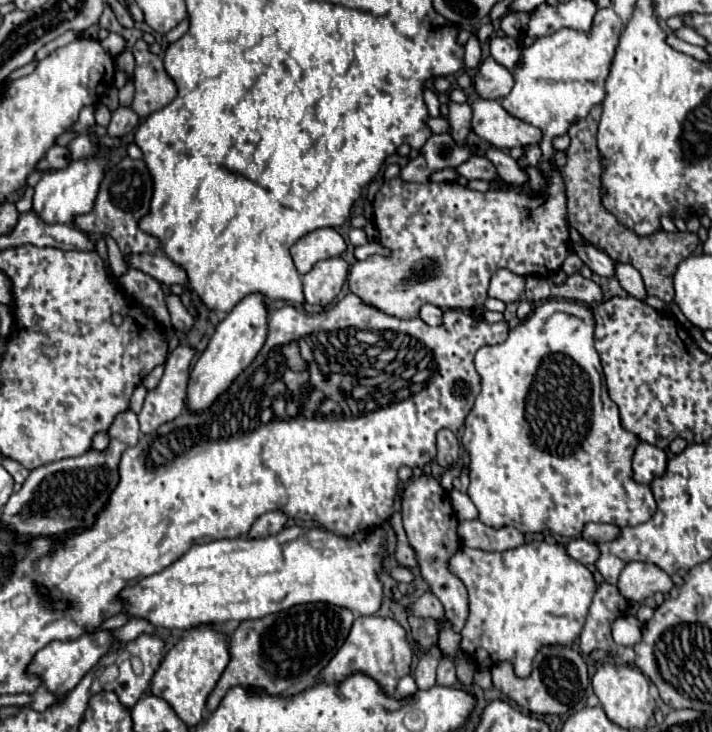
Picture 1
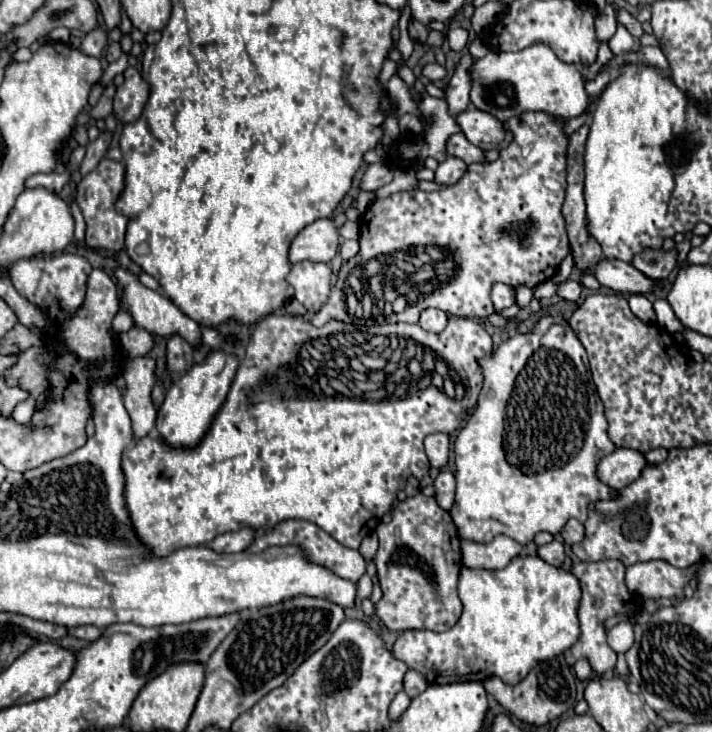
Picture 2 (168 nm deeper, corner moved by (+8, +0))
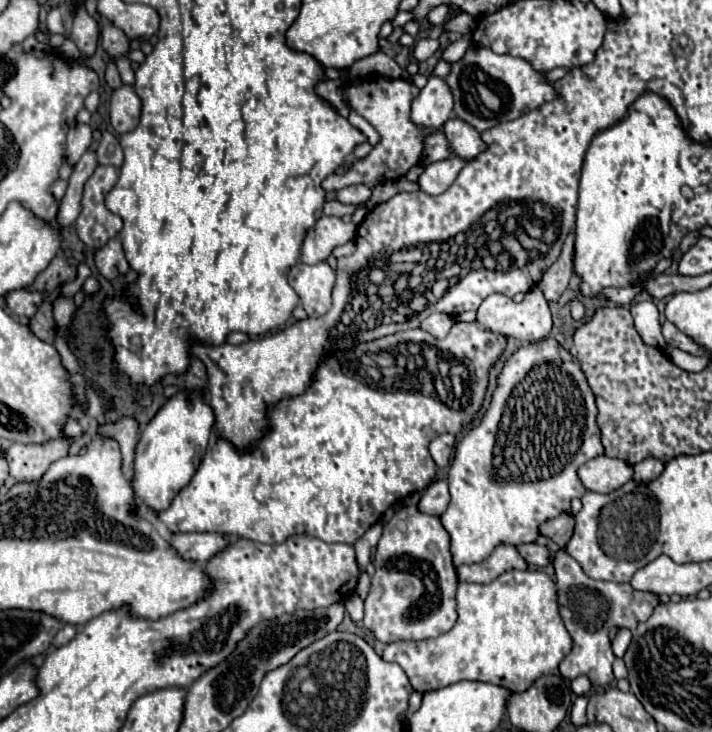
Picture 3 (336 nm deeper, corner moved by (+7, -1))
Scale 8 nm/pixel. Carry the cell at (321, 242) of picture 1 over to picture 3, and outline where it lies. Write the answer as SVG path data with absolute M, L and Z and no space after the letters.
M322 216L316 226L306 234L302 244L302 262L304 264L318 264L324 262L336 246L346 244L356 236L356 226L344 224L336 216Z

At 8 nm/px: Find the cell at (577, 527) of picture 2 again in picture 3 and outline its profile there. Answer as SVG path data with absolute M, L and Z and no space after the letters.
M560 514L552 520L546 520L544 524L540 524L540 532L550 540L554 540L560 548L566 546L566 542L570 540L572 532L574 532L574 516L572 514Z

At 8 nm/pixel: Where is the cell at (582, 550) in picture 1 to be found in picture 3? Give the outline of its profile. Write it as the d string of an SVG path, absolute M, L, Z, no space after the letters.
M536 542L532 544L520 544L516 546L520 556L528 562L528 564L536 564L536 566L546 566L548 564L548 558L550 558L550 552L546 546L540 546Z

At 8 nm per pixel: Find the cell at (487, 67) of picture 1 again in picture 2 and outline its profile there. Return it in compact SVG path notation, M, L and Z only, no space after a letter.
M465 53L449 81L449 85L445 87L445 99L449 103L449 113L457 115L461 111L465 111L471 105L469 99L469 91L471 91L471 63L475 63L475 59Z

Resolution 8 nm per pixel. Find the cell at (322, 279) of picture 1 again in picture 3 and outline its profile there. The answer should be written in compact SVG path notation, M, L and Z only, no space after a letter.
M298 262L290 270L288 282L300 296L308 316L322 316L330 310L336 276L334 270L328 266L328 262L320 262L314 266Z

